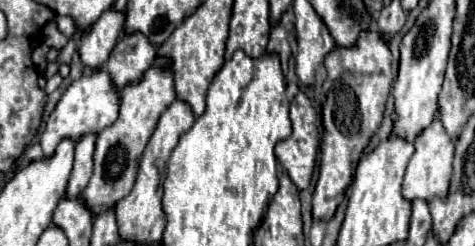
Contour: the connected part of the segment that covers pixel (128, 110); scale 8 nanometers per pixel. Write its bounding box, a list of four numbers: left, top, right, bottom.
[83,58,175,216]

